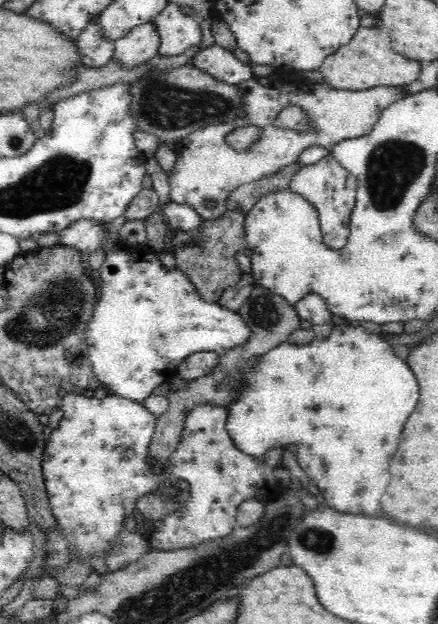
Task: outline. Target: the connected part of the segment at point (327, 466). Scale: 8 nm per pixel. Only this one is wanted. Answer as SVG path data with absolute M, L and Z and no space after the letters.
M334 326L332 334L326 340L317 340L310 342L304 346L292 345L288 342L280 344L272 351L262 354L257 358L248 360L248 364L244 364L244 370L236 376L230 376L230 383L234 385L234 389L238 391L236 394L236 403L229 407L228 422L226 428L232 437L232 442L240 451L255 456L263 460L263 456L271 449L278 446L286 446L286 444L296 444L298 446L298 462L302 466L302 470L312 478L312 483L318 486L318 490L323 494L324 504L330 508L336 509L338 512L348 514L360 514L366 516L384 516L380 498L386 492L386 486L390 482L390 474L388 474L388 462L392 458L392 454L396 452L398 444L400 444L400 434L404 428L404 422L408 420L408 416L414 412L416 404L418 404L418 382L416 376L412 374L412 370L408 368L406 362L402 362L394 353L392 346L385 342L380 335L368 334L362 328L350 328L350 326Z

